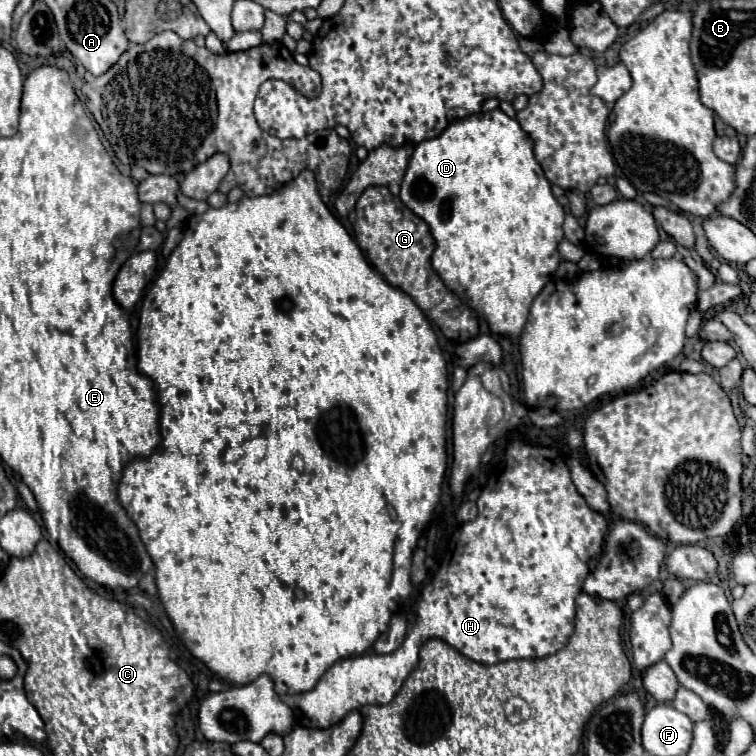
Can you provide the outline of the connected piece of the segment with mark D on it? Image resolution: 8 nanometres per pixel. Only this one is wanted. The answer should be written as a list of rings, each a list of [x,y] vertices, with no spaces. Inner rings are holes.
[[[496,108],[492,112],[480,112],[480,114],[472,114],[464,120],[456,120],[440,136],[420,142],[408,162],[408,168],[406,168],[406,174],[402,180],[402,188],[400,188],[400,200],[430,226],[430,232],[436,242],[436,248],[432,254],[432,268],[440,274],[440,278],[446,282],[446,286],[450,286],[450,290],[454,290],[462,298],[462,302],[466,302],[466,306],[474,308],[476,314],[486,318],[492,332],[520,336],[520,332],[527,322],[532,300],[538,296],[542,286],[552,278],[554,270],[560,264],[558,242],[564,238],[564,230],[562,230],[564,210],[558,204],[558,200],[554,198],[554,194],[550,190],[550,182],[546,180],[542,166],[534,158],[534,140],[520,128],[520,124],[514,118],[510,118],[508,114],[504,114],[500,108]]]

